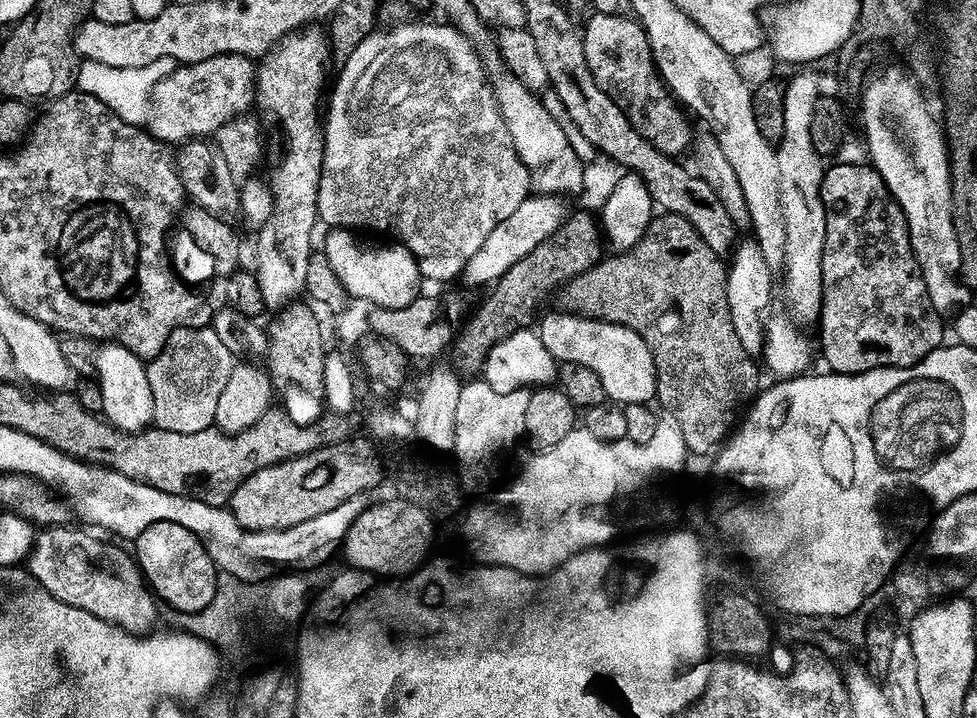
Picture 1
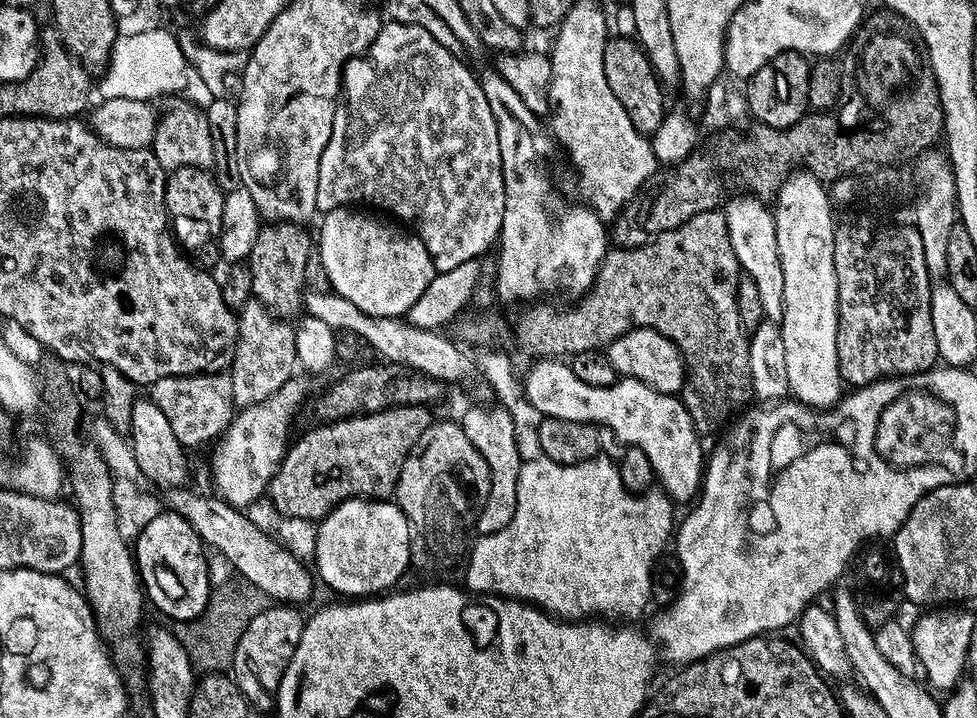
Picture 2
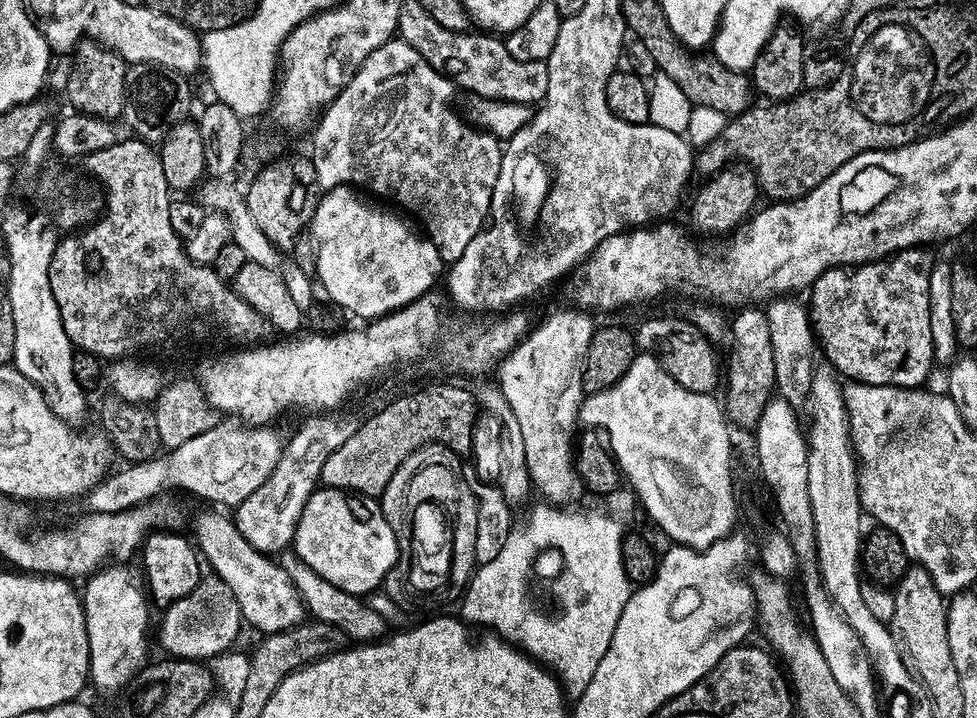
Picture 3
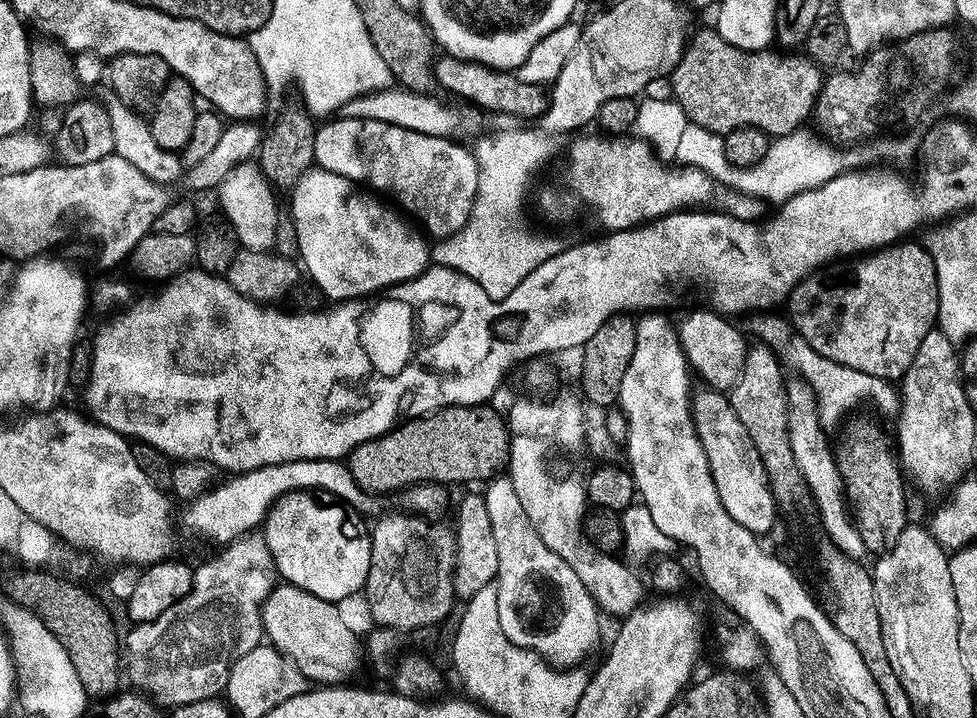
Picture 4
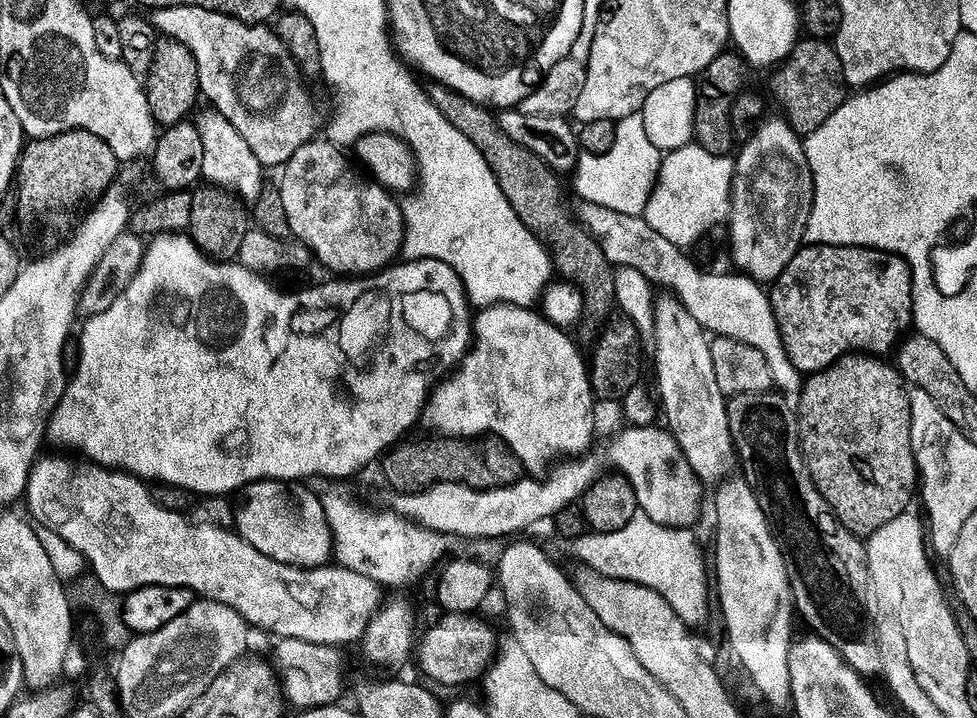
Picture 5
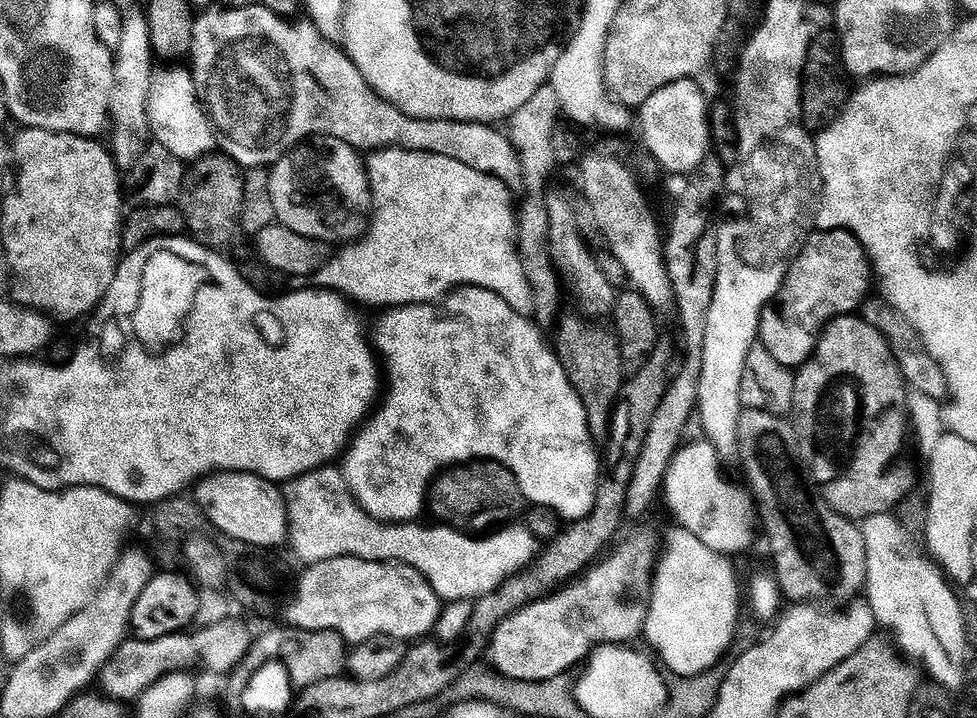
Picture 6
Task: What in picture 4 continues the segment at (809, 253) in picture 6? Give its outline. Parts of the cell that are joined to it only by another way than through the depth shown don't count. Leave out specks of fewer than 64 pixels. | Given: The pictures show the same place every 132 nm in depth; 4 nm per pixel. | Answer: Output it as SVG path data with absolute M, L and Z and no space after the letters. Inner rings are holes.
M897 242L863 258L817 270L805 278L786 301L786 316L795 332L830 362L862 370L862 374L874 374L874 378L900 382L926 334L937 327L940 315L938 278L932 258L923 243L908 243L912 242Z

